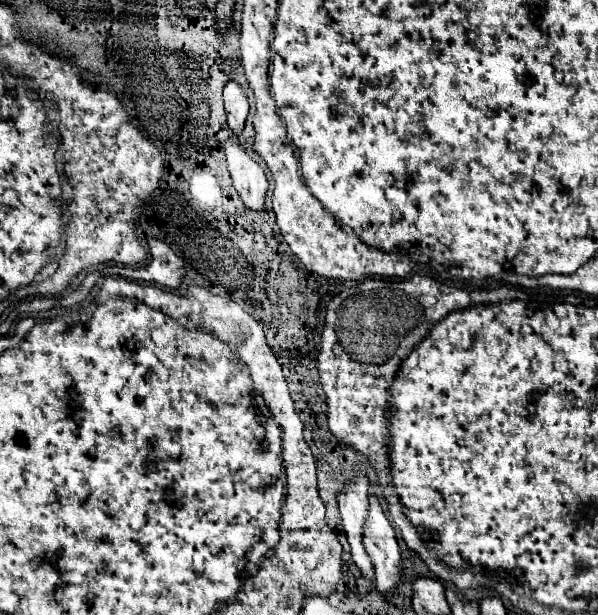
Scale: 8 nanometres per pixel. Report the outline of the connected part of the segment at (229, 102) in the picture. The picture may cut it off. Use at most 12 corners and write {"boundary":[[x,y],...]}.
{"boundary":[[236,82],[224,88],[228,126],[238,136],[248,116],[244,88]]}

